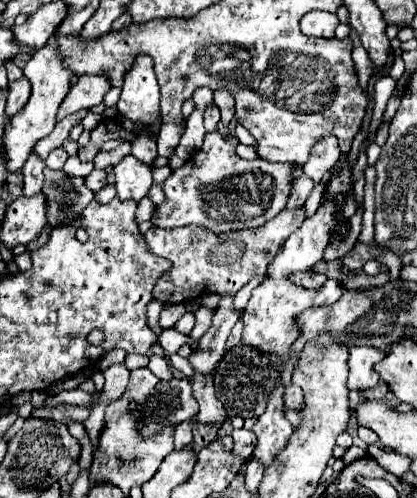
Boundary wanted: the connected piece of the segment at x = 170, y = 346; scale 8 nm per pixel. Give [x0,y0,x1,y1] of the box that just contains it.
[158,328,190,356]

